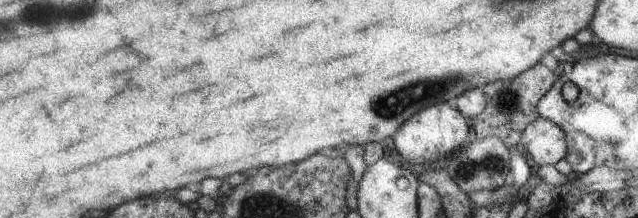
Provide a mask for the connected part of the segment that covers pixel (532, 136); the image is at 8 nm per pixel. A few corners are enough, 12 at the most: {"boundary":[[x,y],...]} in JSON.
{"boundary":[[541,116],[522,133],[538,166],[565,158],[565,131]]}

